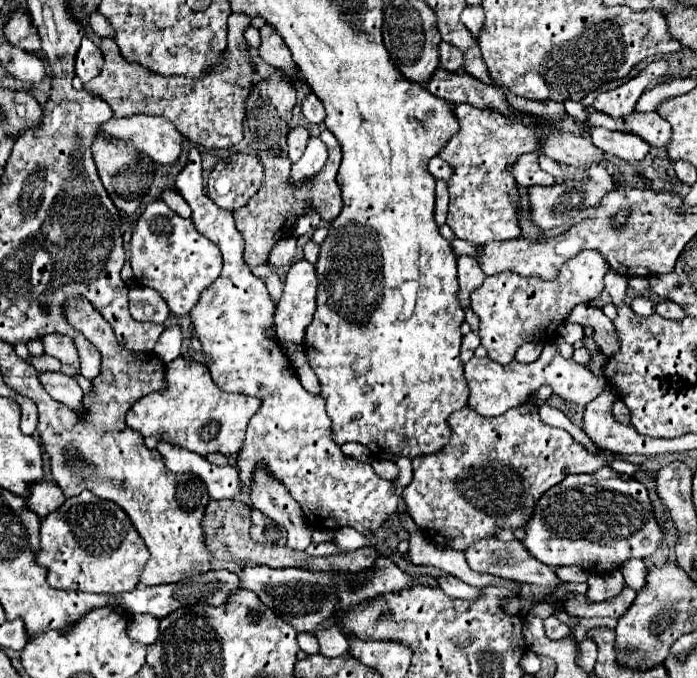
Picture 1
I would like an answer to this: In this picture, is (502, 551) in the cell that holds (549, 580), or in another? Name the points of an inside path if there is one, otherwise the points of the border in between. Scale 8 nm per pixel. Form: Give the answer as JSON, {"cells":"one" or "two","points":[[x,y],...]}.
{"cells":"one","points":[[534,577]]}

